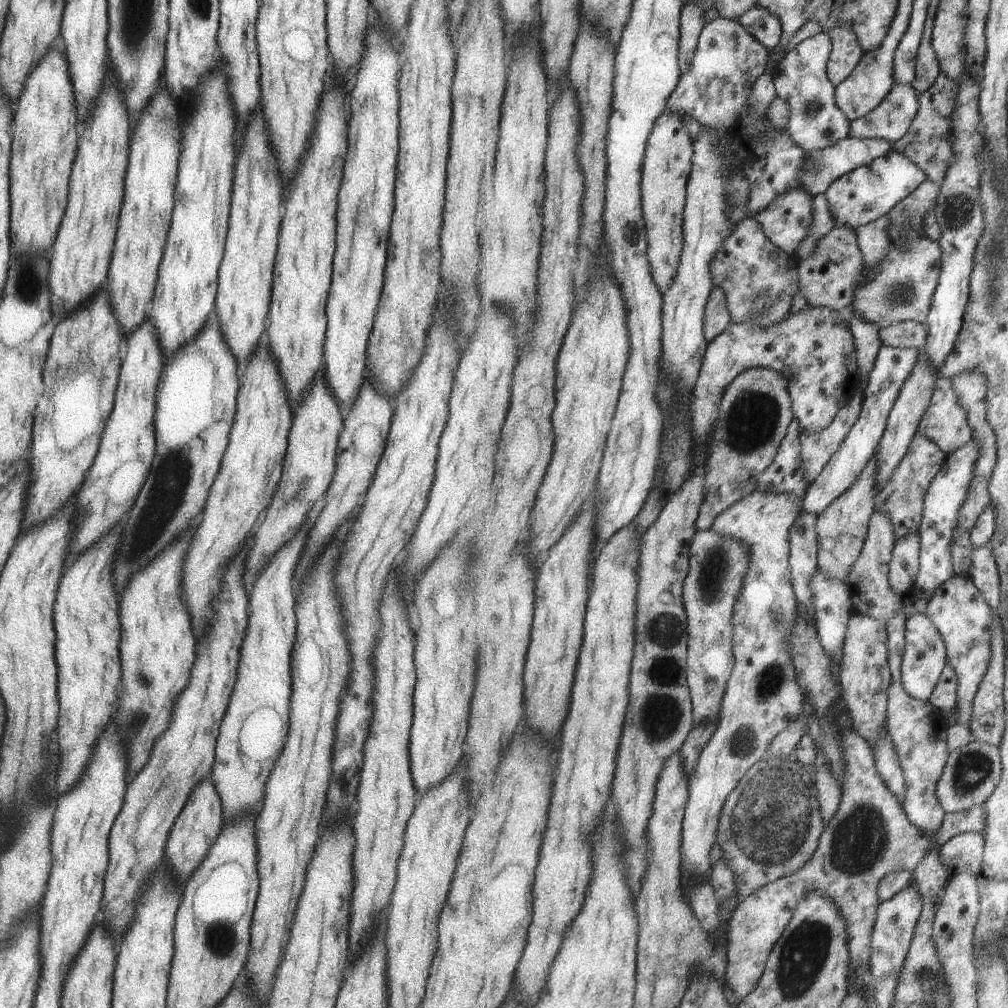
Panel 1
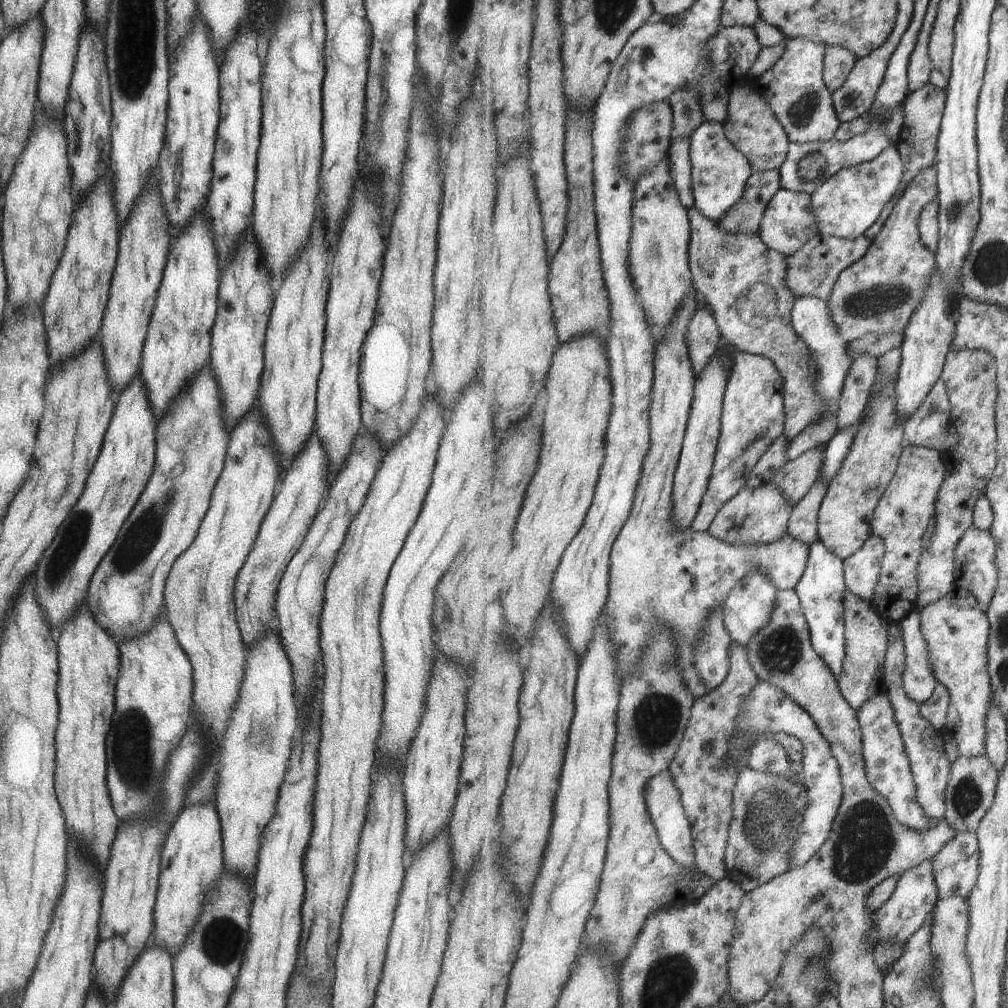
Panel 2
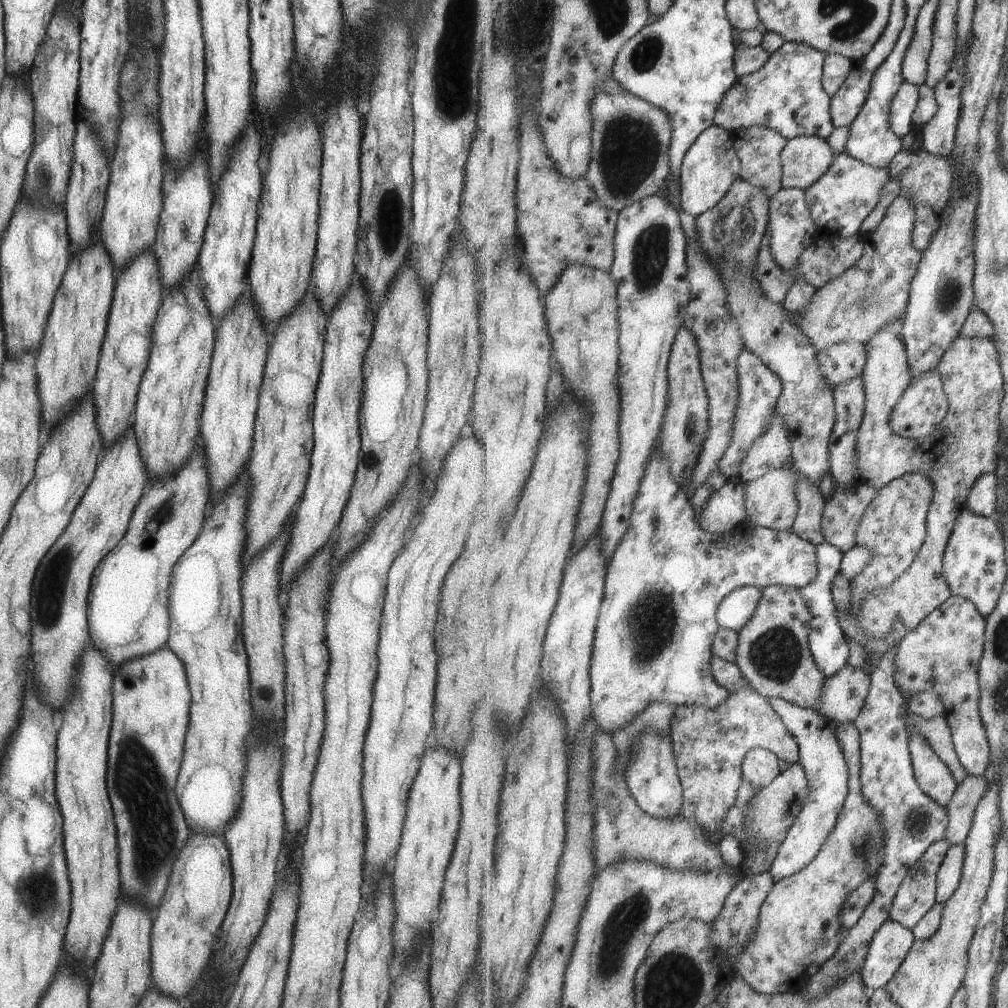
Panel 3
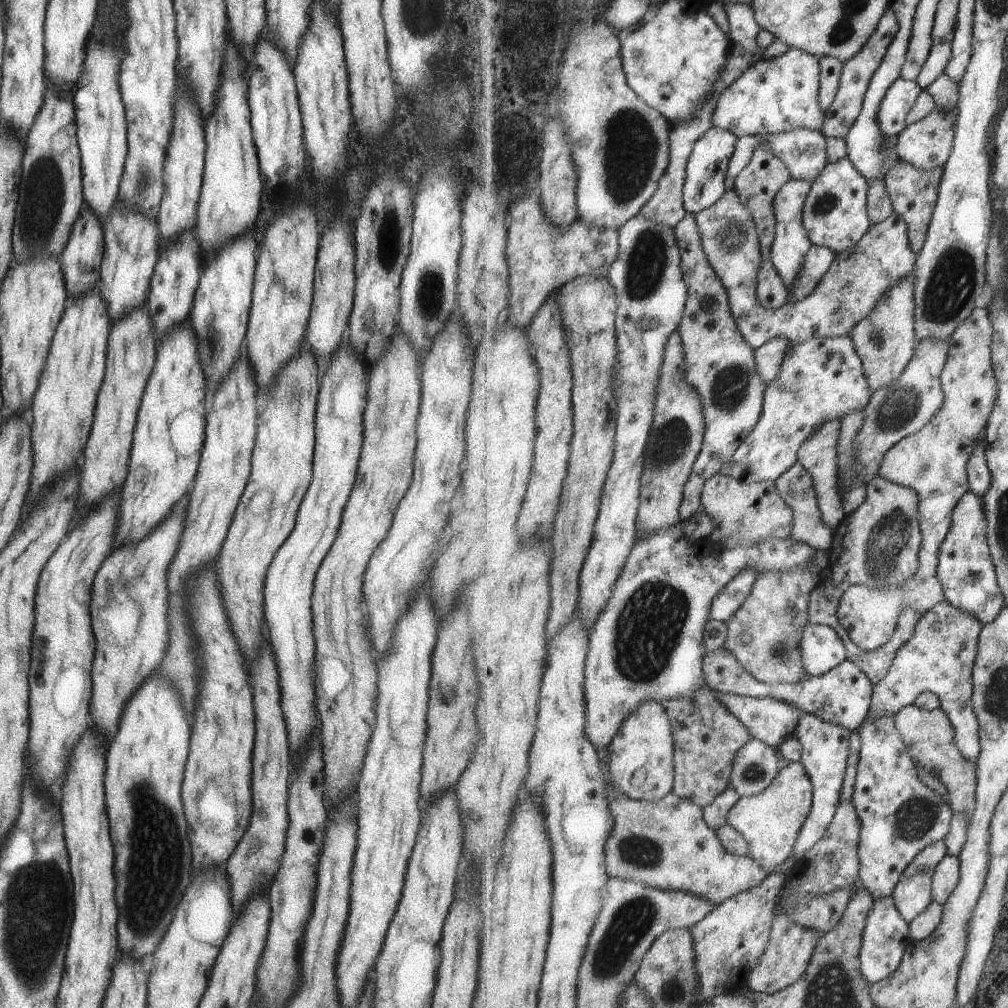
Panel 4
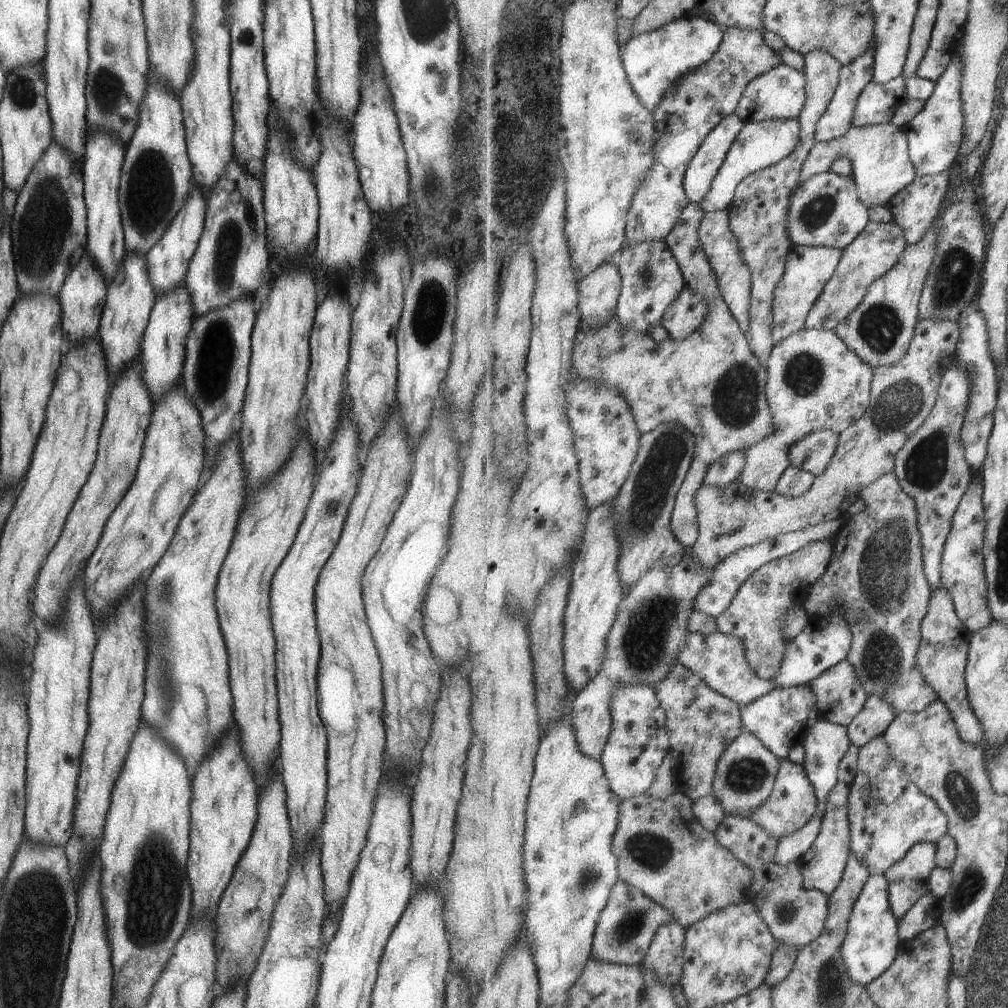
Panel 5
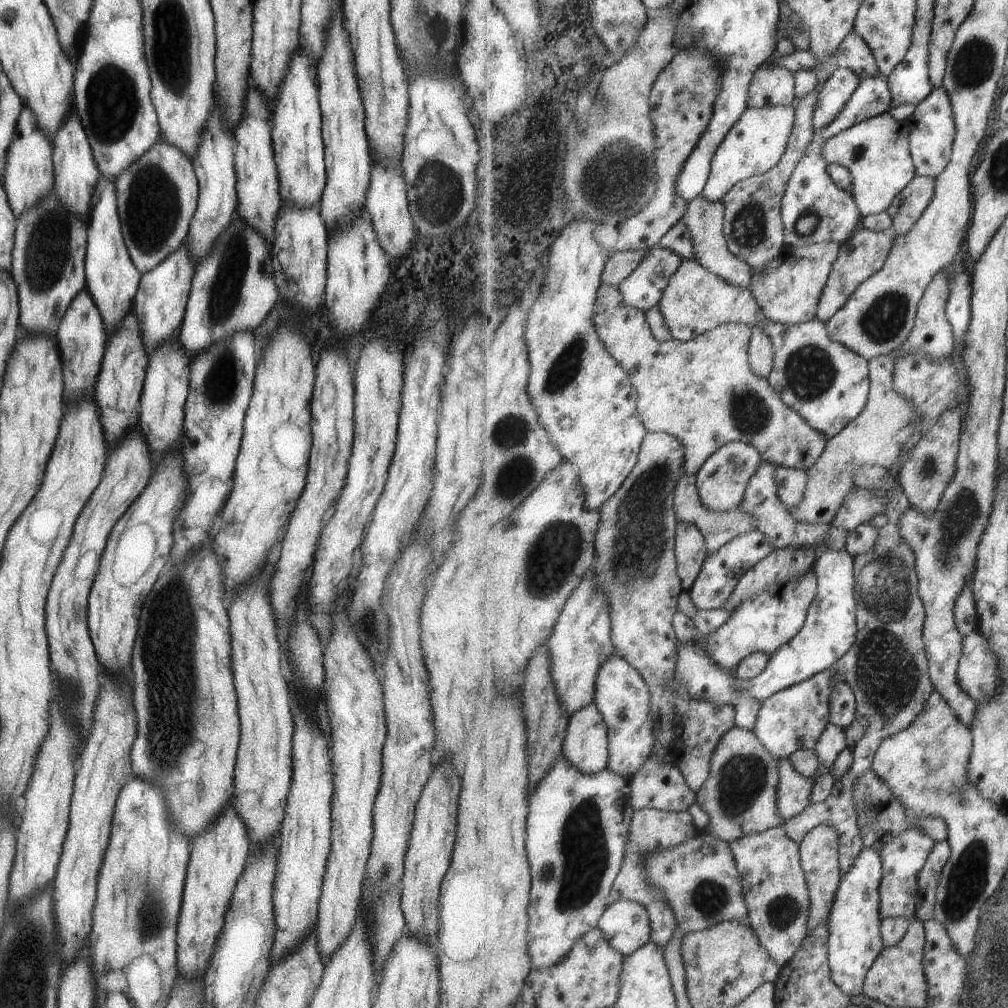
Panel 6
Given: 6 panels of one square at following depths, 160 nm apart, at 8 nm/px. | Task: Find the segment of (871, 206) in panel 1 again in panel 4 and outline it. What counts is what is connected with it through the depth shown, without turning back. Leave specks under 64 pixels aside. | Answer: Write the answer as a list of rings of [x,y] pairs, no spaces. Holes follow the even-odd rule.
[[[848,158],[826,164],[812,184],[803,211],[803,226],[813,245],[842,253],[863,238],[872,225],[868,215],[870,183]]]

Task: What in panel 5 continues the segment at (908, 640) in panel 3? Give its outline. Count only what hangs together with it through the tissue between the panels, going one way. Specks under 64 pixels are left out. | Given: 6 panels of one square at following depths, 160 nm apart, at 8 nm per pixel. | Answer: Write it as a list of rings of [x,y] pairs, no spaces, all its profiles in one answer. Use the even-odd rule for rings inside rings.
[[[943,585],[932,590],[928,616],[924,619],[921,632],[921,647],[920,652],[917,652],[917,668],[920,669],[921,676],[937,692],[939,700],[948,706],[960,730],[961,739],[973,745],[982,744],[984,726],[973,712],[966,680],[971,638],[974,633],[956,614],[952,595]],[[873,694],[868,698],[863,711],[848,727],[852,745],[861,749],[871,741],[884,736],[893,720],[896,720],[896,716],[897,712],[893,710],[893,704],[889,704],[889,700],[885,700],[885,696]]]

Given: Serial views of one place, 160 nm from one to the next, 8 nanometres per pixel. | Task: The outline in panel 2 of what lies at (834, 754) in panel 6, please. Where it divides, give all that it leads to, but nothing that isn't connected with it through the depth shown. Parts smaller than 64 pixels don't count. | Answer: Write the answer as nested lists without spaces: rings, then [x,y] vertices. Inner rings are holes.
[[[760,681],[751,696],[746,698],[746,710],[738,719],[737,740],[733,752],[730,753],[729,766],[737,765],[740,770],[745,768],[753,742],[761,740],[760,736],[765,736],[768,732],[791,735],[797,737],[804,744],[801,774],[803,774],[802,784],[808,792],[808,807],[800,828],[800,838],[797,839],[795,850],[792,852],[791,869],[796,869],[805,866],[820,851],[832,832],[833,823],[836,822],[836,816],[840,812],[844,799],[842,772],[828,737],[820,731],[813,717],[784,690],[763,681]]]

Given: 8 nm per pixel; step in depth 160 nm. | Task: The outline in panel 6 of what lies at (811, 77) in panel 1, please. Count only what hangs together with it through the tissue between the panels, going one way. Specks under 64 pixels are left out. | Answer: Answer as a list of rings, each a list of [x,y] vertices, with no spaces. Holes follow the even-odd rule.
[[[766,63],[755,74],[748,94],[749,108],[757,110],[794,105],[796,99],[795,76],[785,68]]]

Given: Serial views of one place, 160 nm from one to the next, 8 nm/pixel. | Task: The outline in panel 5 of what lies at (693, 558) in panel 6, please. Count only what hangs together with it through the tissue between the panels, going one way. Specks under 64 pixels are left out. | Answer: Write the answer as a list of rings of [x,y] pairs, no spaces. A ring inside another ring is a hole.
[[[690,203],[674,232],[665,240],[680,265],[687,288],[697,292],[708,304],[710,312],[701,328],[685,340],[671,339],[659,344],[650,335],[624,328],[615,312],[613,320],[603,328],[587,330],[580,321],[574,356],[574,366],[581,380],[593,380],[621,392],[642,434],[669,422],[681,424],[695,434],[696,456],[676,497],[672,515],[673,532],[685,546],[684,560],[694,557],[693,546],[700,539],[696,498],[712,465],[731,452],[747,451],[776,432],[766,396],[768,370],[757,360],[749,338],[728,308],[700,240],[705,214],[700,205]],[[829,430],[818,431],[794,443],[789,448],[791,465],[812,473],[815,477],[828,471],[831,458],[836,455],[840,434]]]

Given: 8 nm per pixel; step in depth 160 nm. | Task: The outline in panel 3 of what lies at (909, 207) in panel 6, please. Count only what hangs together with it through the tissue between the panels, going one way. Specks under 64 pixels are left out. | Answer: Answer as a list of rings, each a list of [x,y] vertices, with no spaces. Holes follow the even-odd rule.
[[[924,148],[917,151],[901,151],[888,166],[889,181],[900,179],[901,195],[906,195],[916,208],[916,227],[913,231],[913,242],[922,253],[928,250],[940,228],[940,218],[950,201],[950,192],[954,184],[953,164],[950,157],[934,155]]]

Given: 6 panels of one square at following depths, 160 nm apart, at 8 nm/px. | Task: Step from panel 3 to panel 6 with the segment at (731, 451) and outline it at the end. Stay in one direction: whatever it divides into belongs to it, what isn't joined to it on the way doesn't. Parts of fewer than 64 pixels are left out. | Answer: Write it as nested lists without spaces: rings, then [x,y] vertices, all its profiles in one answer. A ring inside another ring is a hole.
[[[817,243],[807,247],[786,246],[782,256],[773,263],[769,272],[753,274],[751,291],[763,314],[784,326],[794,326],[818,320],[817,308],[825,286],[839,258],[841,243]]]

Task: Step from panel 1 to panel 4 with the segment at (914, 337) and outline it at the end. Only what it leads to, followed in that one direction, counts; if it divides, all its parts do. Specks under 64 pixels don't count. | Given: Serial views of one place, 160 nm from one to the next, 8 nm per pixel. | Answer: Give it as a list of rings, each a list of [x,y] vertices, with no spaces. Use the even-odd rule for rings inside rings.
[[[849,335],[842,337],[815,337],[792,346],[785,355],[780,375],[765,388],[764,414],[755,430],[735,451],[733,458],[724,464],[721,473],[751,484],[776,481],[800,460],[800,448],[812,433],[827,421],[844,419],[863,411],[870,403],[873,392],[865,376],[864,361]]]

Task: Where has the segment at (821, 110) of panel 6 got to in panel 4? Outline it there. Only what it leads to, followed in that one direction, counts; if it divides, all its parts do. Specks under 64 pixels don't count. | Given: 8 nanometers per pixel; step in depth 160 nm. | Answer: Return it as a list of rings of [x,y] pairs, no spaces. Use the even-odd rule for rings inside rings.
[[[890,6],[881,19],[875,34],[865,44],[864,49],[857,56],[844,61],[844,71],[840,78],[840,90],[833,101],[832,107],[825,111],[824,127],[821,132],[826,136],[827,140],[830,138],[845,139],[849,132],[852,131],[853,125],[864,107],[864,100],[873,77],[879,70],[899,27],[896,12]]]

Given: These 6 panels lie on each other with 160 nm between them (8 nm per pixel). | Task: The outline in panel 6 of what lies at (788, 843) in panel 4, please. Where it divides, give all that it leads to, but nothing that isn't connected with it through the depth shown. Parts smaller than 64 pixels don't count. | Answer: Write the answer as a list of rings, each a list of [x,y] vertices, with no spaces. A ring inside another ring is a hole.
[[[789,758],[779,760],[778,772],[780,783],[777,788],[777,808],[786,823],[811,806],[814,779],[806,778],[797,772]]]

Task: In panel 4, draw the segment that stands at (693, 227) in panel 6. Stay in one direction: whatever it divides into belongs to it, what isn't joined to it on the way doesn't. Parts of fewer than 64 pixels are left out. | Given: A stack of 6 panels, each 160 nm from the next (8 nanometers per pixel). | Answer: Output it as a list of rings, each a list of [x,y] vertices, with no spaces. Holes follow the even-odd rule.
[[[734,188],[727,191],[717,204],[698,212],[696,221],[708,261],[724,281],[732,313],[753,350],[777,337],[789,339],[794,346],[815,337],[851,336],[853,328],[872,314],[888,290],[904,276],[911,275],[918,259],[909,238],[908,224],[894,212],[882,223],[872,224],[856,245],[836,253],[829,272],[811,296],[798,303],[789,302],[782,309],[773,311],[766,309],[758,299],[762,261],[760,236],[756,222],[738,192]]]

